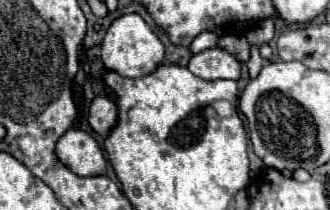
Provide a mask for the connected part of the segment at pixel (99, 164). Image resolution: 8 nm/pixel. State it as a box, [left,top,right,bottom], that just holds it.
[57,130,105,176]

